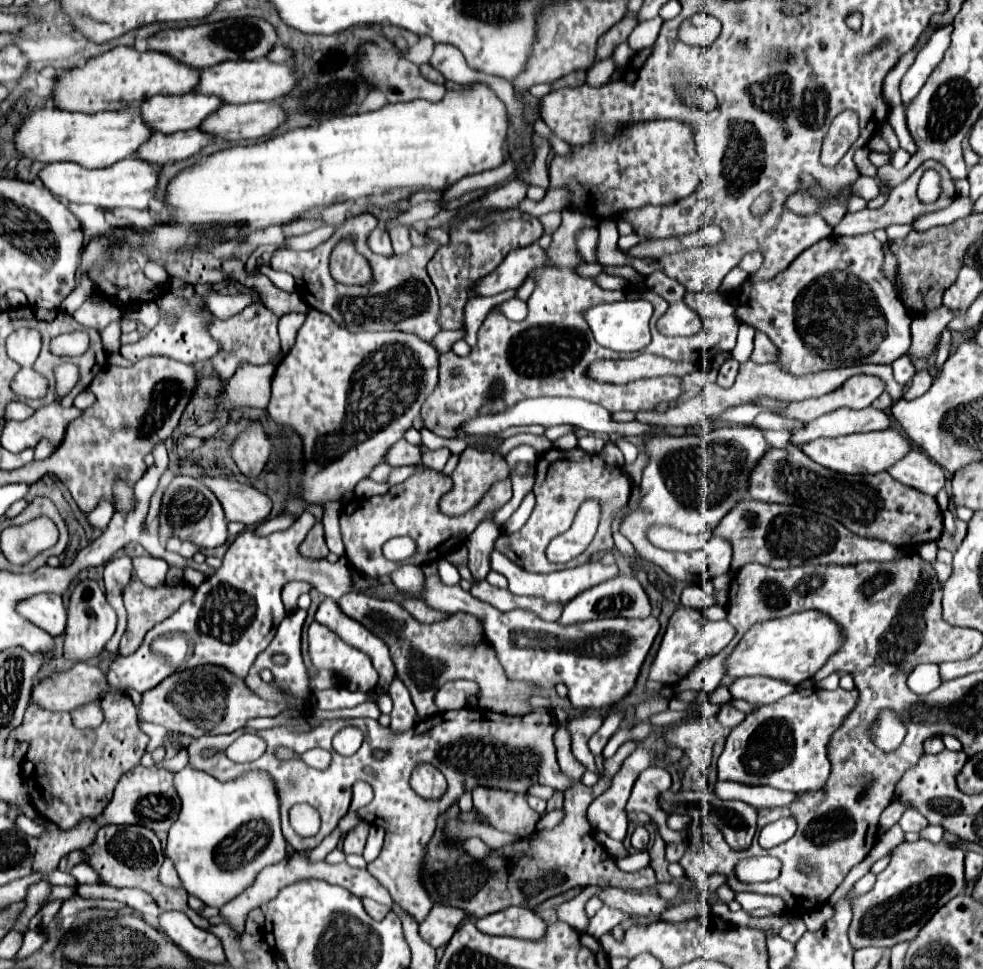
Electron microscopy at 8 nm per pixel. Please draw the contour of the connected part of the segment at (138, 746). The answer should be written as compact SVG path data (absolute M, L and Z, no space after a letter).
M127 694L105 696L101 710L105 716L101 728L77 730L69 712L51 712L33 702L25 712L21 728L17 728L19 742L29 744L21 774L29 786L31 804L61 830L71 830L85 818L95 820L101 816L113 798L119 778L141 762L147 748L149 736L141 732L135 706Z

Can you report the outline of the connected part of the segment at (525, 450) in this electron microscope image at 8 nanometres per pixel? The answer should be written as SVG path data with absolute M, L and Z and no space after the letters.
M517 446L513 448L507 456L505 456L505 462L511 470L515 470L515 466L519 462L529 462L529 464L535 464L537 462L537 450L531 448L531 446Z

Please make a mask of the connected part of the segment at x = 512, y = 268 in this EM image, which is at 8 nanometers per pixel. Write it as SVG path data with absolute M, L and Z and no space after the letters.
M539 244L511 250L507 258L499 264L499 268L495 268L489 276L485 276L485 280L479 280L477 292L481 292L481 296L495 296L505 290L515 290L525 282L527 274L533 268L545 264L547 258Z

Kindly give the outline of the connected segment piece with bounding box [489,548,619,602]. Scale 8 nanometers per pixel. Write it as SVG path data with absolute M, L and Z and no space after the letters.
M493 548L491 552L491 570L495 572L501 572L507 580L509 580L509 590L513 594L525 594L525 596L541 596L545 600L563 600L563 602L569 602L571 598L575 598L579 592L583 592L585 588L593 586L593 584L599 584L601 580L609 580L613 576L617 576L619 568L617 564L609 564L605 566L601 560L591 560L587 564L581 564L581 566L575 566L571 570L561 570L561 572L553 572L553 574L533 574L533 572L527 572L523 568L519 568L517 564L513 564L505 554L501 554L497 548Z

